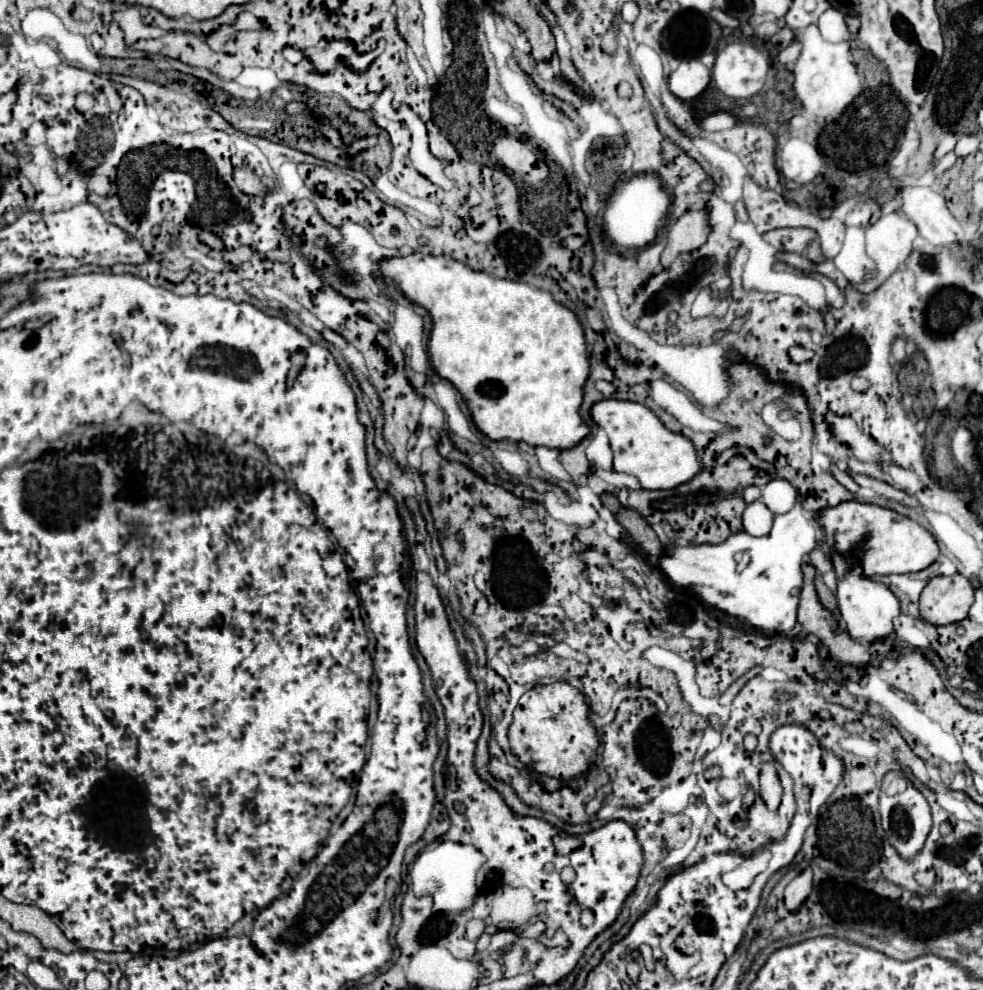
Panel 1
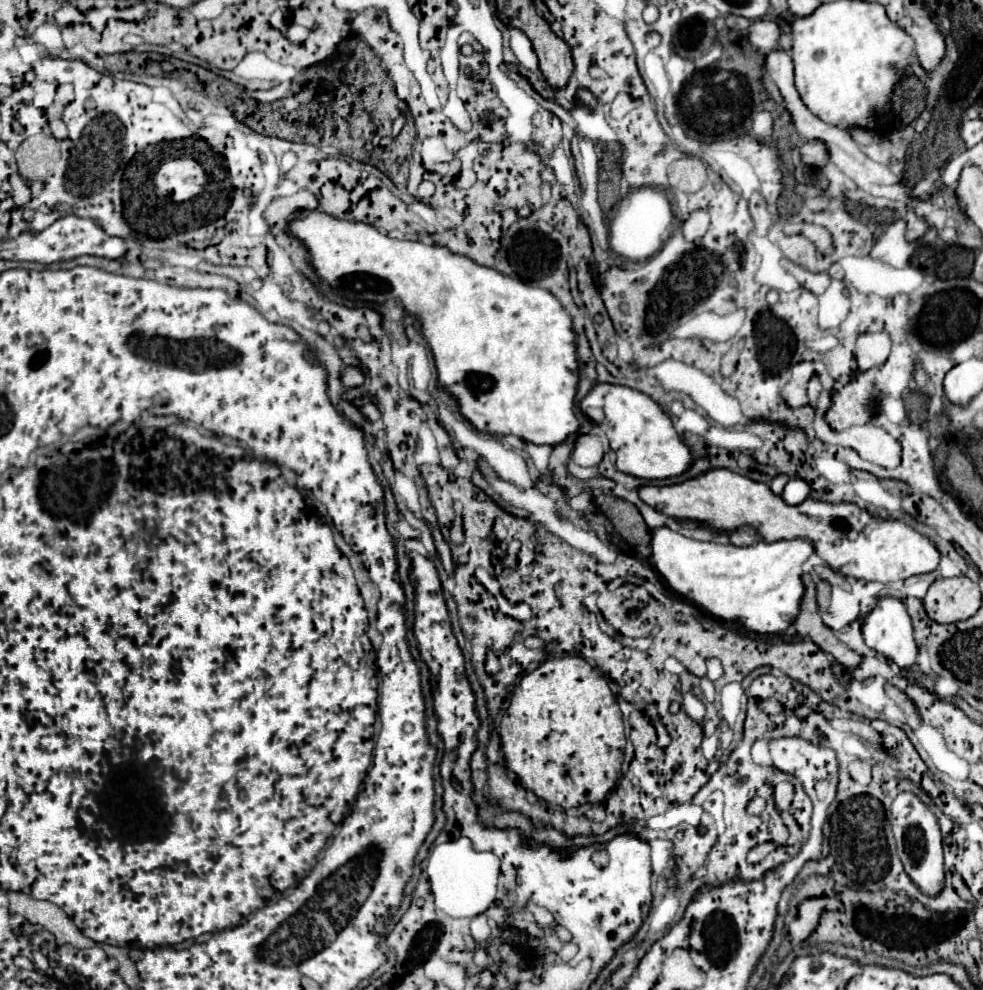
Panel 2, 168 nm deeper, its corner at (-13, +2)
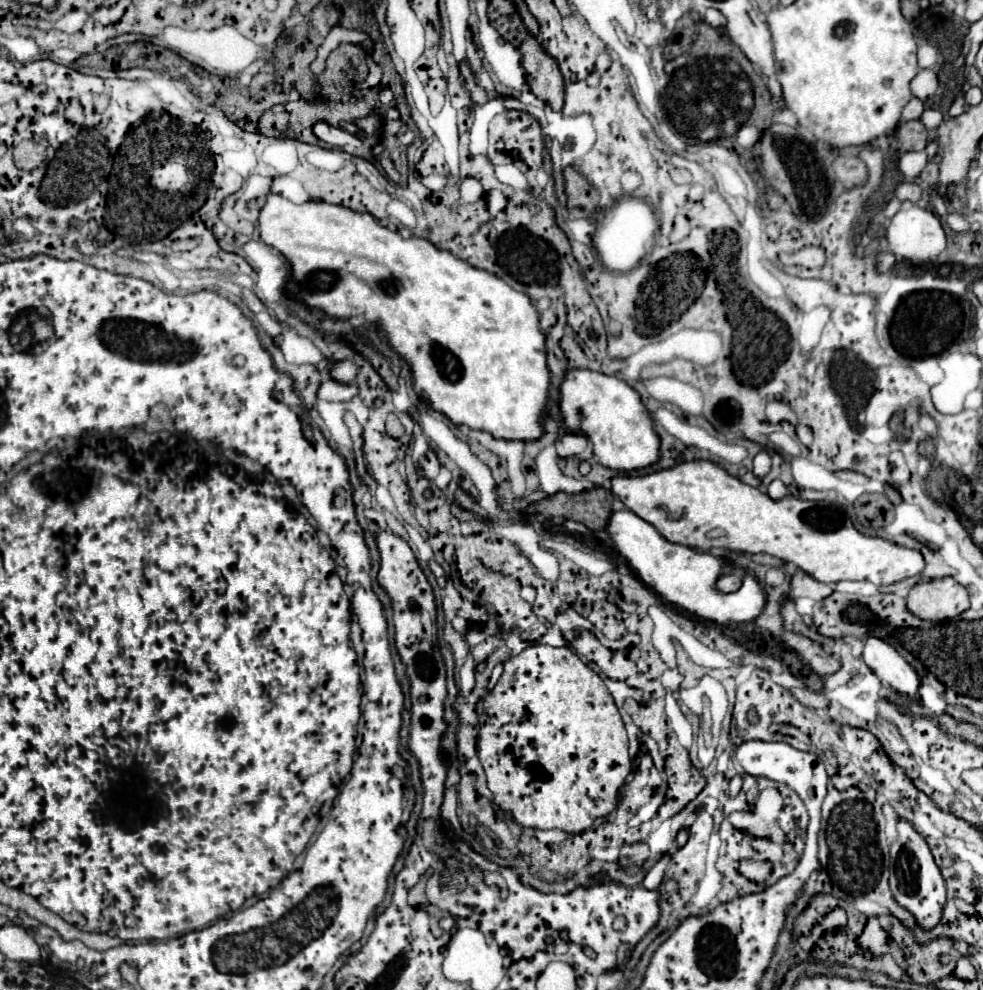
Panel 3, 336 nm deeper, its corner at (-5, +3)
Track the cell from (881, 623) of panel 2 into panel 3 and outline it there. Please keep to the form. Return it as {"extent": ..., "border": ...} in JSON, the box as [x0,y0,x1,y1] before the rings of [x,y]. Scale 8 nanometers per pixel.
{"extent":[862,638,920,698],"border":[[[866,638],[862,658],[884,686],[910,698],[918,696],[920,678],[890,644],[886,644],[880,638]]]}

